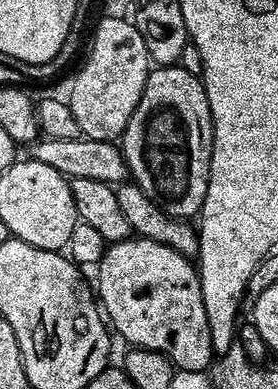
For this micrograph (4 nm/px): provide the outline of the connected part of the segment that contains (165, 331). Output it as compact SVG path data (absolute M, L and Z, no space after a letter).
M132 235L126 241L112 241L108 244L107 254L99 260L97 272L97 297L101 302L102 312L109 318L113 329L115 324L114 332L119 332L128 341L128 346L156 349L171 360L176 370L184 369L198 373L210 370L216 352L209 331L209 319L205 315L205 299L201 299L199 271L185 255L173 251L173 247L165 243Z

